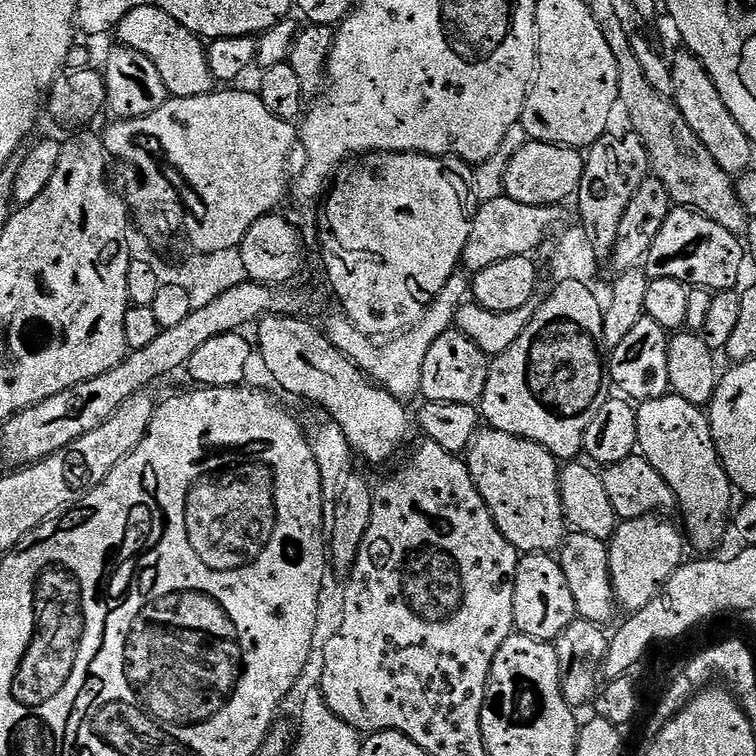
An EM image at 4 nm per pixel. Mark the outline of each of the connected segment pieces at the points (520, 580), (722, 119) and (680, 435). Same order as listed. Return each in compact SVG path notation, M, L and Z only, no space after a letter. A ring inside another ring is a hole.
M543 552L521 555L514 582L515 631L535 640L554 642L577 618L574 594L570 594L570 585L566 583L559 559Z
M680 50L676 57L671 57L670 63L674 78L674 94L670 98L678 106L682 118L686 118L690 130L698 134L698 142L710 150L714 162L718 162L728 176L736 178L749 171L753 167L754 146L750 138L746 138L742 126L734 122L734 114L726 110L726 102L722 102L722 94L718 94L718 86L714 86L706 66L702 66L695 54L687 50Z
M669 394L662 398L643 401L636 408L636 421L638 422L638 445L639 455L643 456L658 474L670 486L670 490L676 496L675 507L680 508L684 515L683 531L686 533L686 540L689 545L697 548L697 553L708 554L712 547L724 536L724 531L730 528L730 513L733 511L732 495L734 489L729 480L726 470L720 461L718 450L714 446L712 427L708 421L705 409L698 404L686 402L686 398L675 394Z

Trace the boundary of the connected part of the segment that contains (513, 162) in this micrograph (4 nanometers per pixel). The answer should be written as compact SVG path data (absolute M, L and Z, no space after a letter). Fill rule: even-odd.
M529 140L516 151L514 158L510 158L506 166L504 195L526 206L547 208L563 205L563 200L568 200L571 196L573 199L579 193L584 162L585 157L577 149Z

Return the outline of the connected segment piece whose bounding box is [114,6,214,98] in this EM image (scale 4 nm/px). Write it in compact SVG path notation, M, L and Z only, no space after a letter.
M138 6L138 10L130 10L130 14L122 18L114 36L120 39L117 41L123 47L146 54L146 58L158 66L158 74L162 74L162 82L169 97L194 98L213 91L214 81L210 74L205 41L186 30L186 26L174 22L166 10L158 10L154 6Z

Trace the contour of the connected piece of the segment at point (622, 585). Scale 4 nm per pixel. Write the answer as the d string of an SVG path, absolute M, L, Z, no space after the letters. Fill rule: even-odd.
M653 514L634 518L633 520L620 520L616 525L616 532L608 545L608 569L612 579L612 589L616 595L616 603L621 609L625 608L625 613L631 614L642 610L646 602L650 602L664 589L664 584L680 569L680 565L685 563L684 548L686 549L686 540L682 535L681 529L676 528L668 520L663 520L663 515Z

